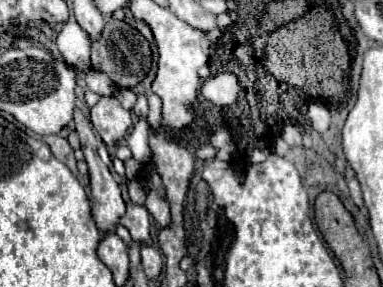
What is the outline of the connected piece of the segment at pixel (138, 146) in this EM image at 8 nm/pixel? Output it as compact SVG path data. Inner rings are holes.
M137 120L127 134L125 142L133 152L133 158L139 162L149 162L149 144L147 144L147 134L149 134L149 124L147 120Z

